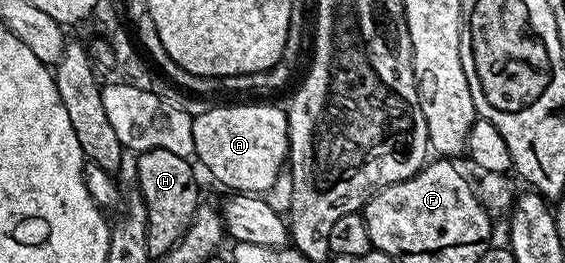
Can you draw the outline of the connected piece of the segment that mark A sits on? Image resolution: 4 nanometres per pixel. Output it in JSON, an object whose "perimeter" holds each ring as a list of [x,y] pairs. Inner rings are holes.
{"perimeter":[[[219,105],[193,117],[193,147],[195,157],[211,172],[215,181],[220,181],[227,191],[237,193],[270,194],[279,172],[284,172],[289,161],[287,144],[287,114],[275,105]]]}

